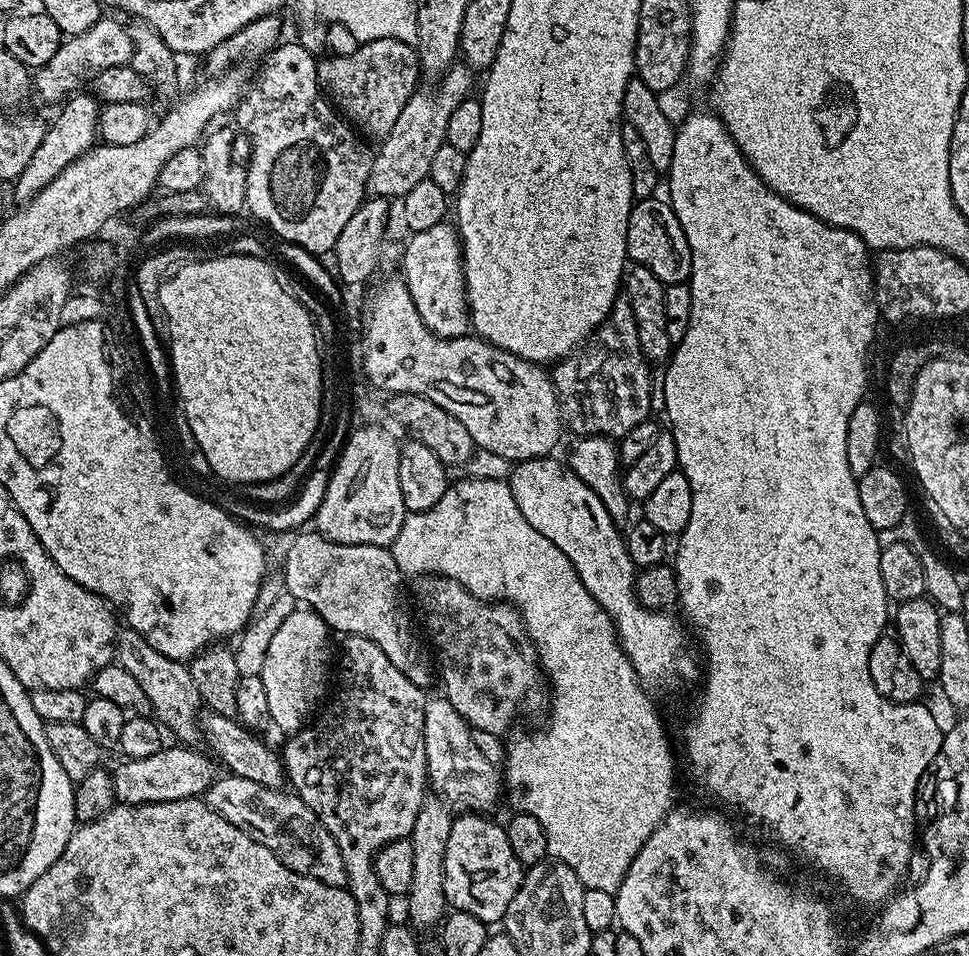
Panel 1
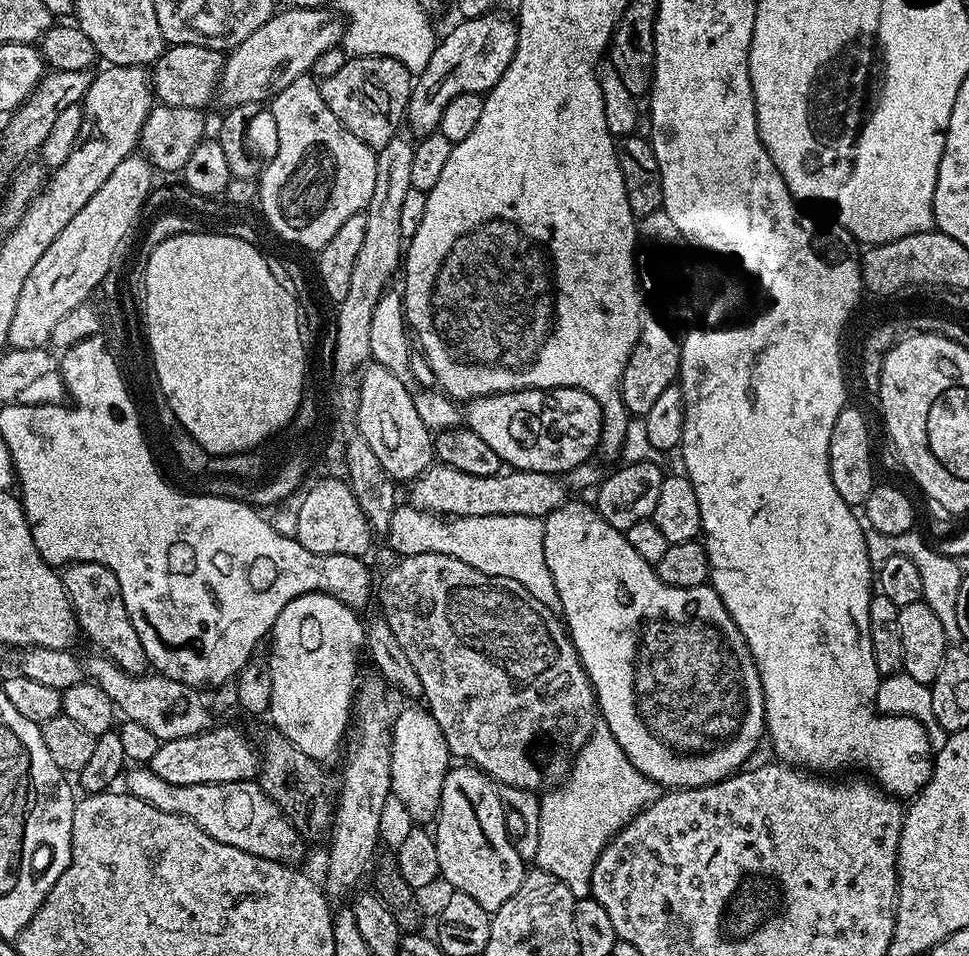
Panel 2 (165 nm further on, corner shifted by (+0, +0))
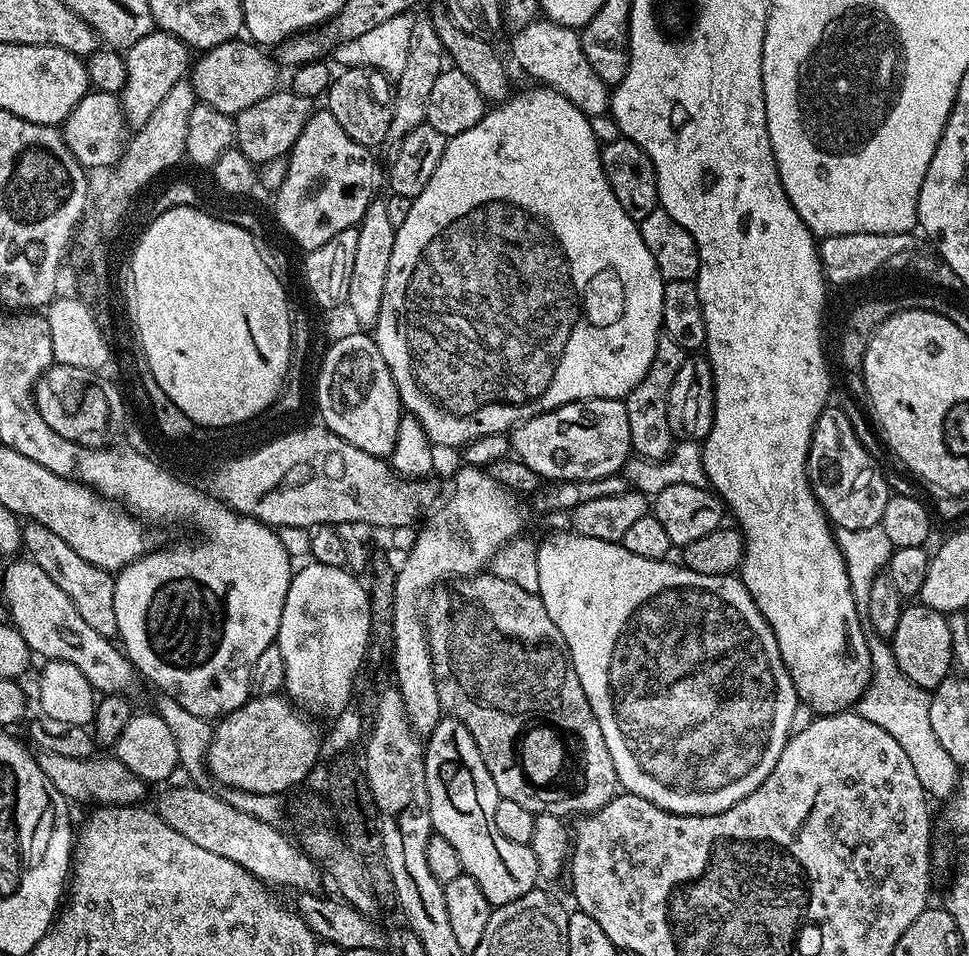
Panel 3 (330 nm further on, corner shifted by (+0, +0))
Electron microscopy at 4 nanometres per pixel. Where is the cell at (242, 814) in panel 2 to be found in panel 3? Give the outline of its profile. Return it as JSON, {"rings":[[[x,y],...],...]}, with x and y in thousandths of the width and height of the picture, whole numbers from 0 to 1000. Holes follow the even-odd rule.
{"rings":[[[41,787],[39,794],[43,805],[47,810],[47,814],[52,814],[52,818],[56,822],[56,826],[60,826],[66,832],[67,837],[77,839],[77,837],[92,837],[95,843],[140,843],[146,840],[144,837],[149,833],[150,817],[143,812],[139,812],[137,808],[130,802],[124,795],[117,793],[115,790],[107,791],[104,795],[100,793],[68,793],[65,789],[52,789],[51,787]]]}

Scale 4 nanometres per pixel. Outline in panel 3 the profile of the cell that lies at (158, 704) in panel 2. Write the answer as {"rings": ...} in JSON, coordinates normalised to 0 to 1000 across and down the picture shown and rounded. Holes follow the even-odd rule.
{"rings":[[[32,584],[21,585],[13,585],[4,598],[4,628],[8,631],[9,642],[12,643],[10,652],[19,658],[23,667],[27,667],[29,679],[38,687],[45,686],[46,691],[63,690],[72,692],[72,697],[80,697],[80,701],[89,705],[89,713],[93,713],[93,718],[100,725],[131,725],[136,710],[141,710],[142,707],[131,686],[115,668],[101,663],[80,642],[76,630],[67,618],[60,615],[56,606],[43,596],[43,592]]]}

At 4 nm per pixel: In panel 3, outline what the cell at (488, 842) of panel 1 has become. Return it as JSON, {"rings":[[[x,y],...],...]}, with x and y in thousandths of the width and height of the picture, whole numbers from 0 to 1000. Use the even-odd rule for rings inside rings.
{"rings":[[[459,748],[448,759],[448,764],[440,772],[438,785],[438,800],[440,801],[440,826],[444,831],[444,856],[449,873],[460,877],[473,891],[478,915],[489,918],[497,930],[497,935],[509,948],[525,946],[554,928],[557,915],[555,902],[551,902],[548,886],[535,881],[525,881],[514,868],[510,860],[510,847],[514,844],[516,832],[514,822],[510,822],[510,814],[506,814],[506,805],[502,805],[502,797],[497,797],[497,789],[489,776],[489,768],[481,764],[477,755],[464,748]]]}

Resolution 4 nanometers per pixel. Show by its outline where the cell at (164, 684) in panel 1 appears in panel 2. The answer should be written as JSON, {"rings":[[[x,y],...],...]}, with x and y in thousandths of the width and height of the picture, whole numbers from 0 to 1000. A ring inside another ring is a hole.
{"rings":[[[104,589],[71,590],[63,597],[63,607],[68,613],[74,636],[77,638],[82,658],[89,661],[92,669],[102,678],[104,685],[118,691],[126,701],[136,706],[148,706],[154,700],[151,682],[146,668],[126,630],[125,614],[118,598]]]}

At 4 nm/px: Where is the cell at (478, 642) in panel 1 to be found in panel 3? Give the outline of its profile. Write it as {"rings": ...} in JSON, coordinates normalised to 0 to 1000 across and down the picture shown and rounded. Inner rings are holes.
{"rings":[[[507,600],[472,605],[451,614],[441,624],[436,647],[442,664],[448,713],[452,718],[455,742],[473,755],[477,755],[481,764],[485,764],[485,768],[489,768],[489,776],[497,789],[497,797],[502,797],[502,805],[506,805],[506,814],[510,814],[510,822],[514,822],[516,835],[526,835],[543,847],[552,849],[554,854],[572,851],[579,856],[587,856],[586,854],[599,856],[604,851],[616,849],[637,832],[638,817],[634,805],[634,793],[630,793],[630,785],[625,785],[625,772],[621,772],[621,759],[617,759],[617,751],[613,751],[613,743],[609,743],[609,734],[596,713],[596,705],[590,696],[584,672],[576,655],[572,655],[568,642],[563,642],[563,634],[554,620],[539,617],[539,613],[530,613],[530,609],[522,609]]]}

